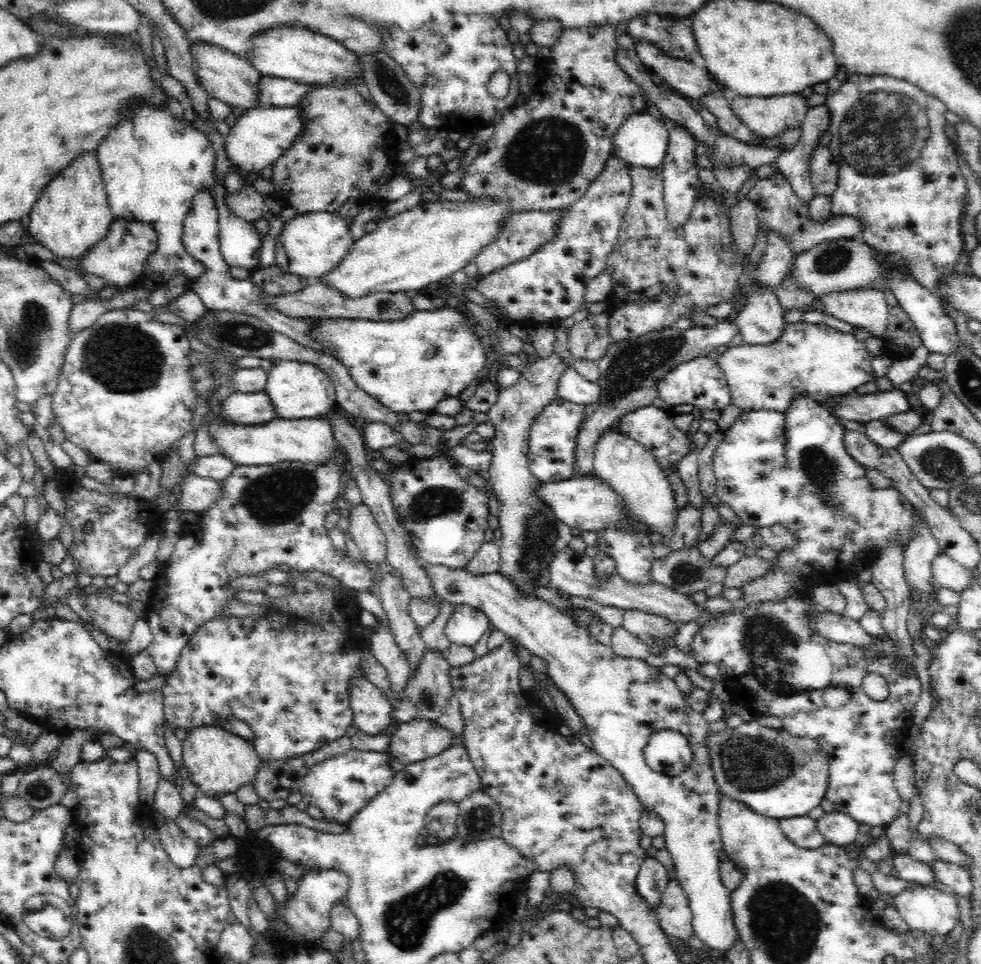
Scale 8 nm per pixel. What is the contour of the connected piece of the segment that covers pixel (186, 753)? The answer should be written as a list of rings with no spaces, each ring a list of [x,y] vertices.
[[[202,726],[190,730],[182,741],[182,748],[183,769],[199,794],[215,798],[220,794],[235,793],[242,786],[254,782],[259,765],[254,744],[230,734],[221,726]]]

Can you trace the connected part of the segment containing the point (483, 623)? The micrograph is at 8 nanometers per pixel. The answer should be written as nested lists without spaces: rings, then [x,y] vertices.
[[[456,604],[445,625],[445,636],[455,645],[474,646],[490,628],[491,620],[468,604]]]

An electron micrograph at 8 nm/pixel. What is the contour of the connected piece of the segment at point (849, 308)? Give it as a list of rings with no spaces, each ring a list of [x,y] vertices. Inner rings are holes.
[[[882,287],[830,292],[820,299],[825,314],[831,314],[851,326],[864,328],[878,338],[886,332],[888,300]]]

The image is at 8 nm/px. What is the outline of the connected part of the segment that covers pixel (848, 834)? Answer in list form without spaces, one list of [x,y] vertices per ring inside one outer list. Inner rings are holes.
[[[834,811],[826,813],[817,820],[817,829],[822,833],[826,842],[830,845],[841,845],[849,848],[855,847],[858,838],[860,823],[849,814]]]

